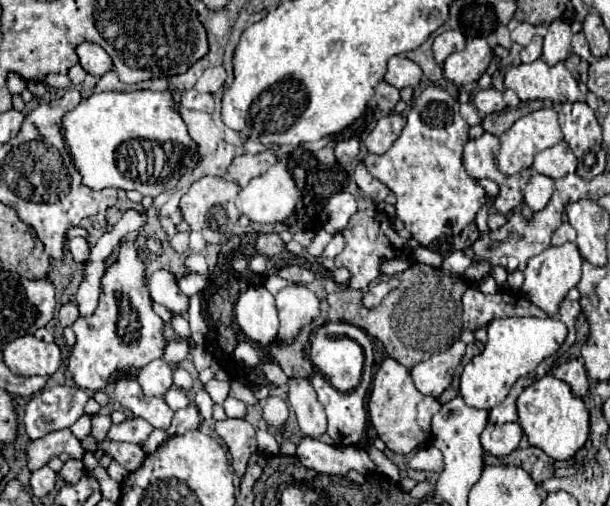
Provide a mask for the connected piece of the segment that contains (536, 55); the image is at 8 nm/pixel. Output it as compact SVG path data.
M534 35L534 39L522 49L520 59L522 59L522 63L532 63L532 61L540 59L540 55L542 55L542 37Z

